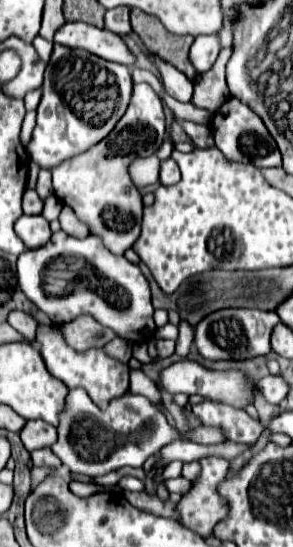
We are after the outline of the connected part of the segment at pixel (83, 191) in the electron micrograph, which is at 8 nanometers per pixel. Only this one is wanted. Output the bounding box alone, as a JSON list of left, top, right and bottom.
[52,83,166,255]

